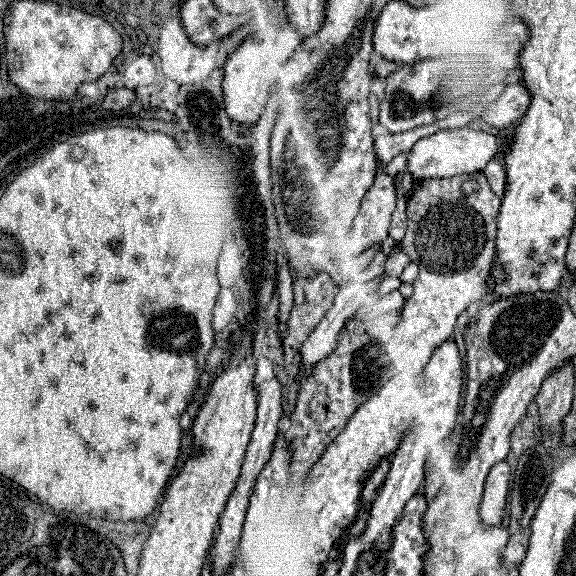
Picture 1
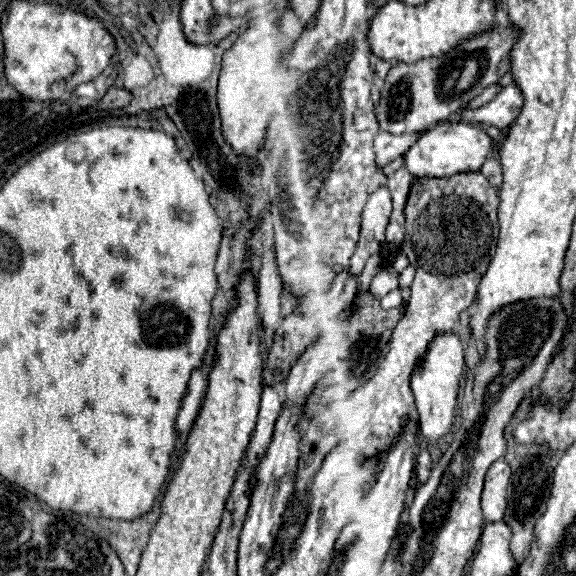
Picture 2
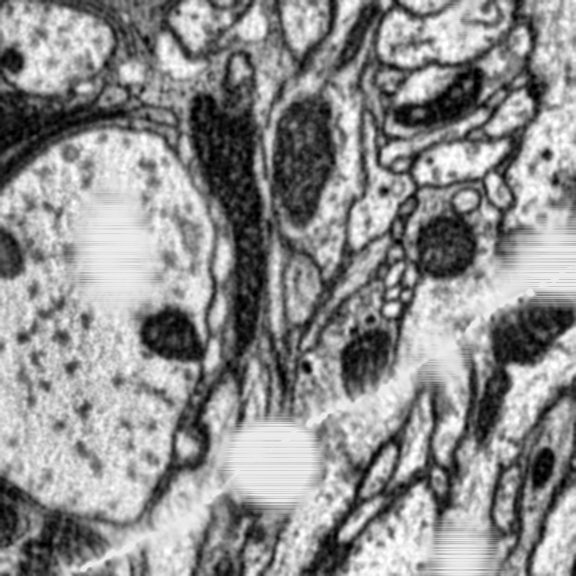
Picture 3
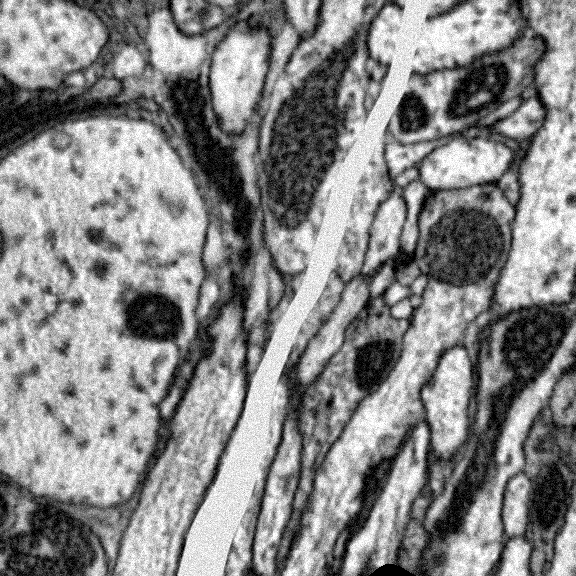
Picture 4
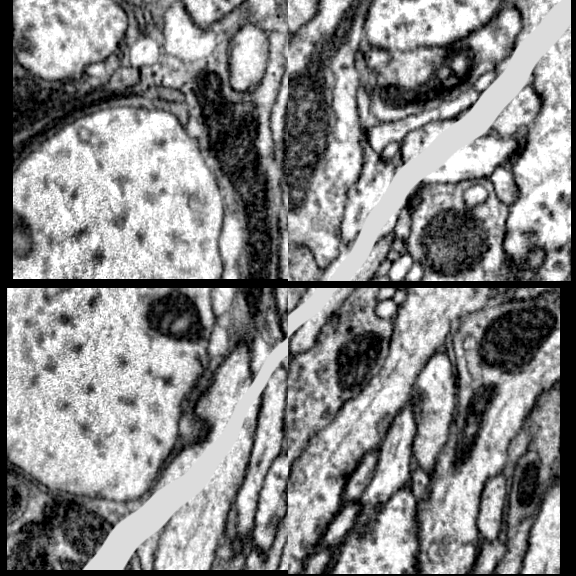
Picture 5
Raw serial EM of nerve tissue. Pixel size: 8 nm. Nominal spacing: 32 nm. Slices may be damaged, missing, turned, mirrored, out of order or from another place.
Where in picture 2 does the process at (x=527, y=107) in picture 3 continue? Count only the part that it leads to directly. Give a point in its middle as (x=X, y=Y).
(x=505, y=110)

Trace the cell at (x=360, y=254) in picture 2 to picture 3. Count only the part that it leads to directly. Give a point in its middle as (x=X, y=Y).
(x=372, y=217)

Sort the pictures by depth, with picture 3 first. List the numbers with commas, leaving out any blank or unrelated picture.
3, 5, 1, 4, 2

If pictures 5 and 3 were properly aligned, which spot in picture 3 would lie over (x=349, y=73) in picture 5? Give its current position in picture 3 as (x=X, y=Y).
(x=357, y=93)

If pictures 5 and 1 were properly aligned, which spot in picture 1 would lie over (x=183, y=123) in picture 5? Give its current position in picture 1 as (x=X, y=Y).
(x=182, y=146)

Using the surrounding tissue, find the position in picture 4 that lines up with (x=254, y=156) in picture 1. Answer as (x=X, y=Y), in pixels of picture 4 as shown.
(x=242, y=147)

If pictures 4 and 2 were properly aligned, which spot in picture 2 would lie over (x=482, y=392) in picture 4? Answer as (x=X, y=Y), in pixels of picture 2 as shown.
(x=473, y=382)

